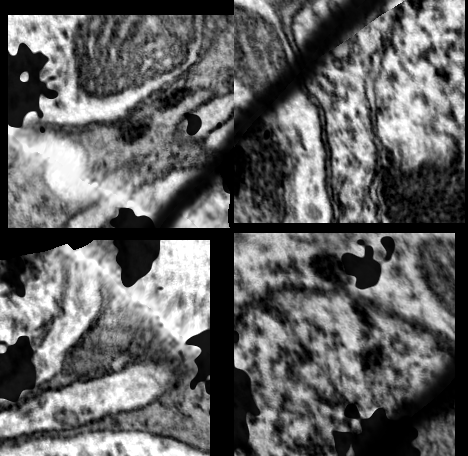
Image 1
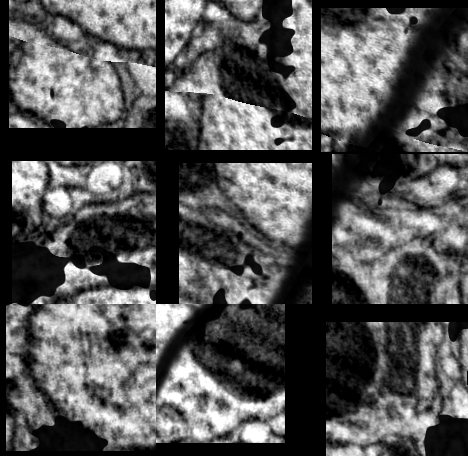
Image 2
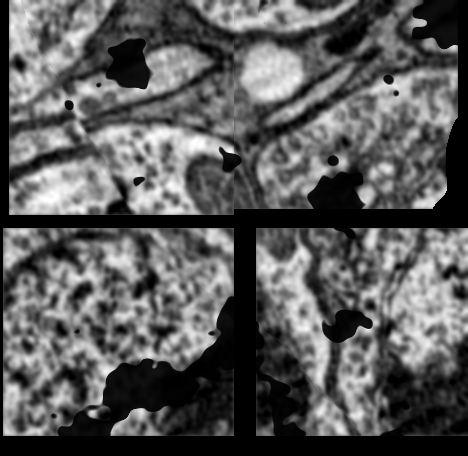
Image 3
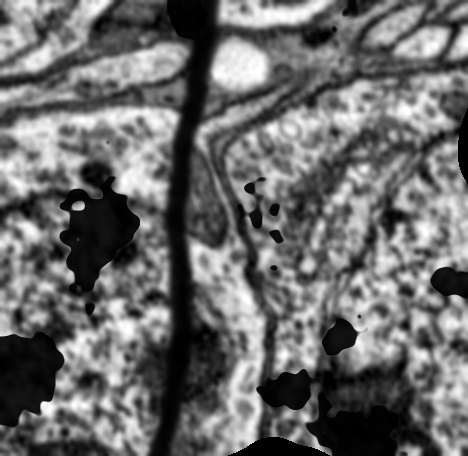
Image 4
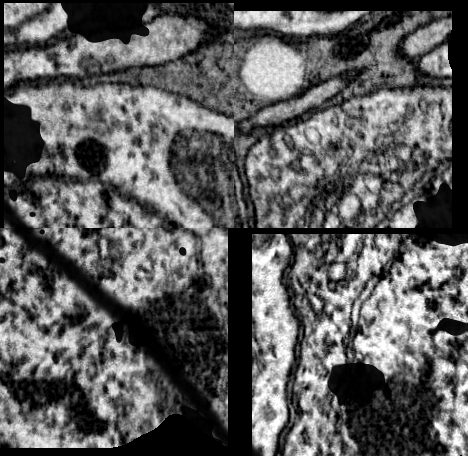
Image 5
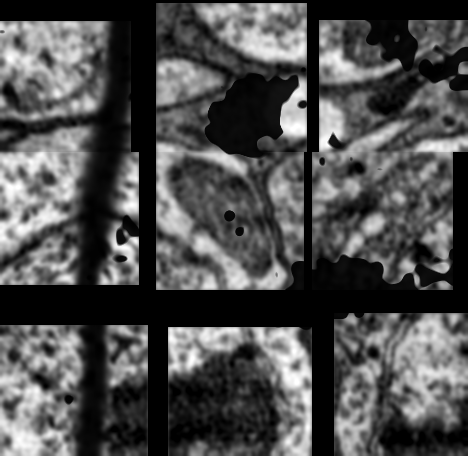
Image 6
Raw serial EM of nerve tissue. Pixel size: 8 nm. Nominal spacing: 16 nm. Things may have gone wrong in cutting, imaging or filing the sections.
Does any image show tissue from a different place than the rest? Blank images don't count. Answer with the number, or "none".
2

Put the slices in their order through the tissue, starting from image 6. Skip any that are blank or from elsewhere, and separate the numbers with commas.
6, 3, 5, 1, 4

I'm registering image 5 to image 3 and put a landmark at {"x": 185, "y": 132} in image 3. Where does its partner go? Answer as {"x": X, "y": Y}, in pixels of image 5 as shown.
{"x": 178, "y": 103}

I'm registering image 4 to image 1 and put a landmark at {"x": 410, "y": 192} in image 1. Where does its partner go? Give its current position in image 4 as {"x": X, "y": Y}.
{"x": 350, "y": 396}

